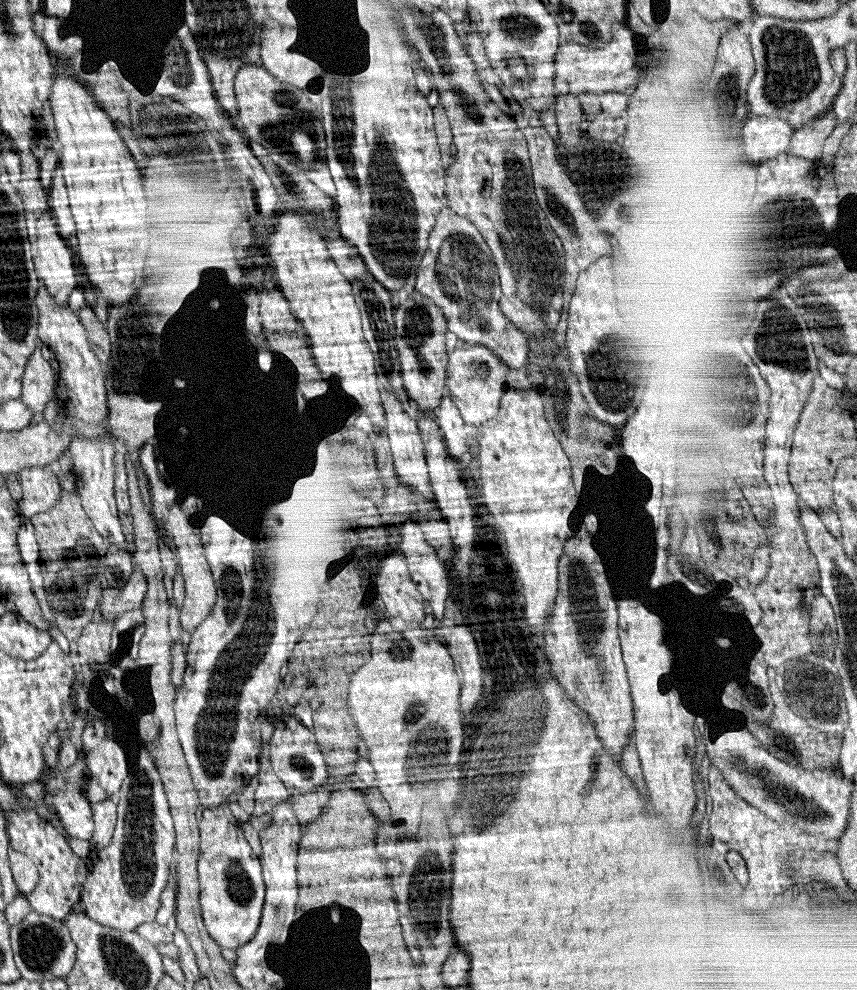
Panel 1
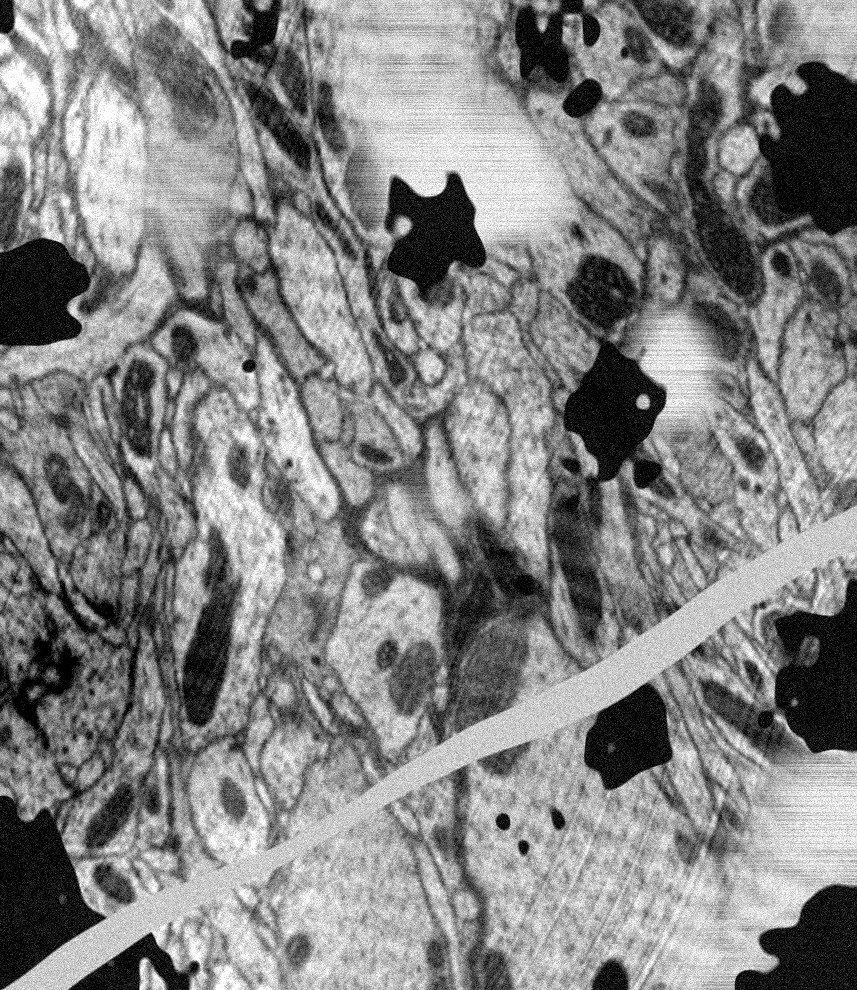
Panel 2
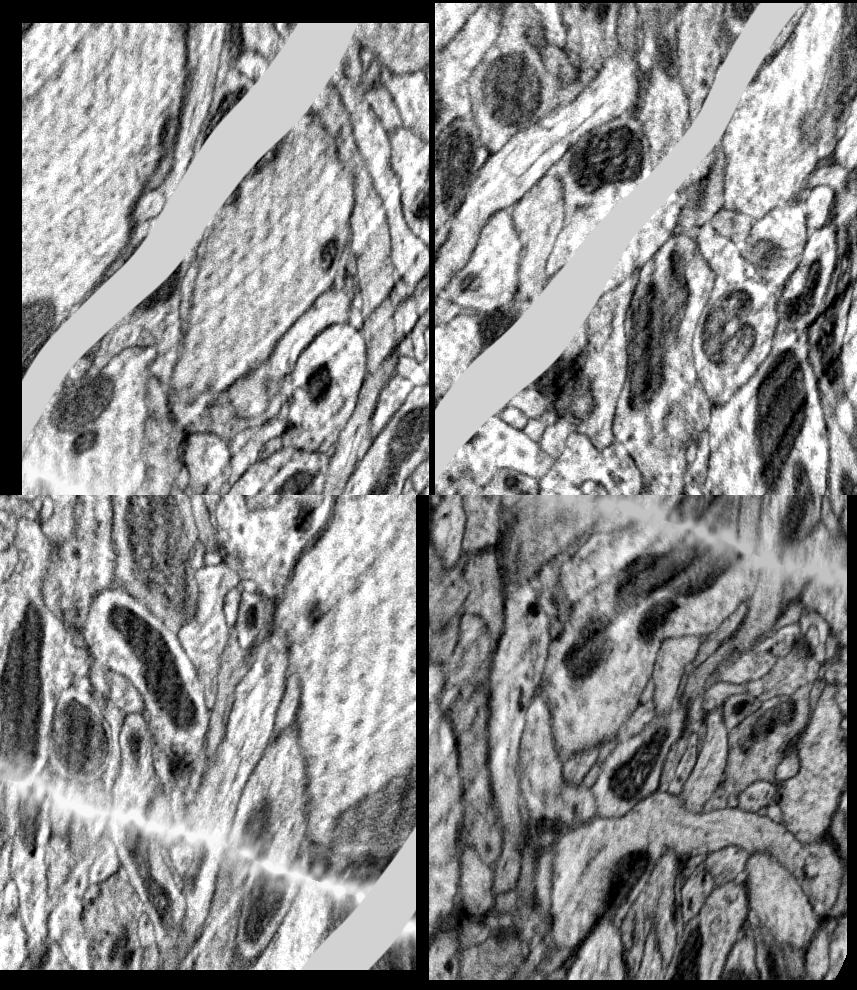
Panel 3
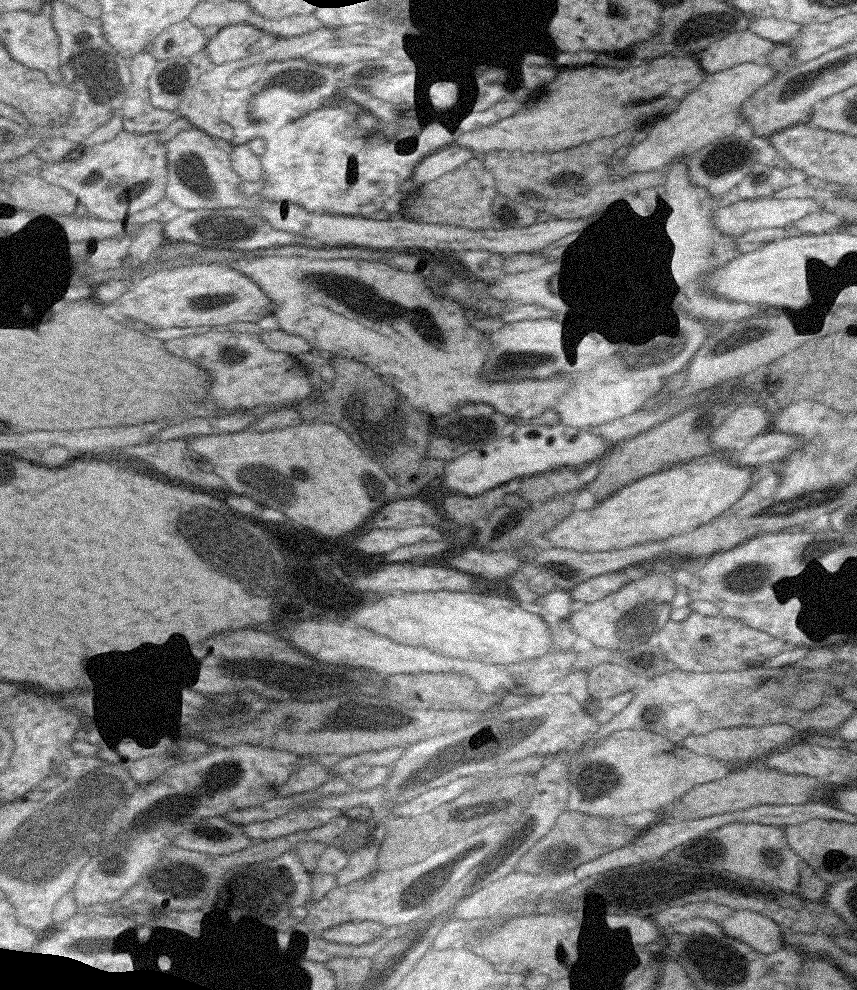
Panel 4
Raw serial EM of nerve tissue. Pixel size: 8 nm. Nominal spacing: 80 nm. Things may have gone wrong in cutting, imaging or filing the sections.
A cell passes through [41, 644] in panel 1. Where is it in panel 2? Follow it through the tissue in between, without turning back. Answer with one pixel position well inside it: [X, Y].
[16, 573]

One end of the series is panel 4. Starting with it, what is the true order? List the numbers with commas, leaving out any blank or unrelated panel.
4, 2, 3, 1

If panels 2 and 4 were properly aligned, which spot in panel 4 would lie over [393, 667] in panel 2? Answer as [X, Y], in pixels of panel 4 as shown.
[290, 479]

